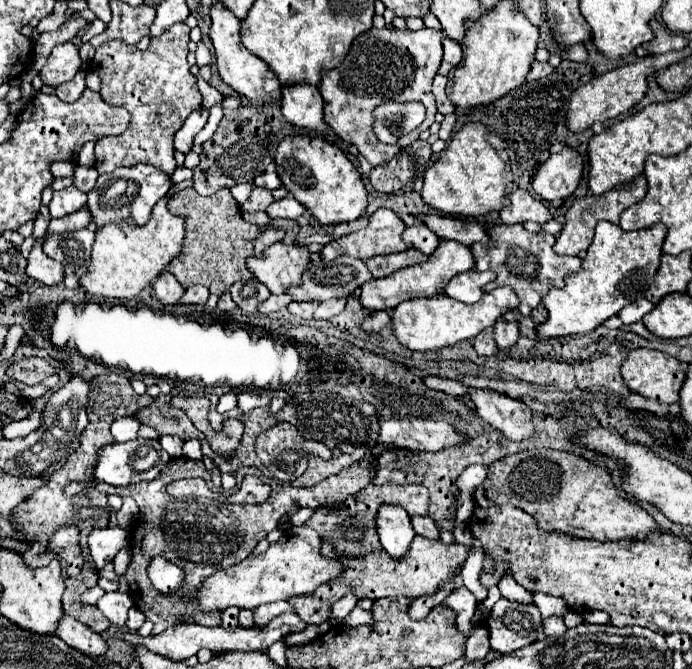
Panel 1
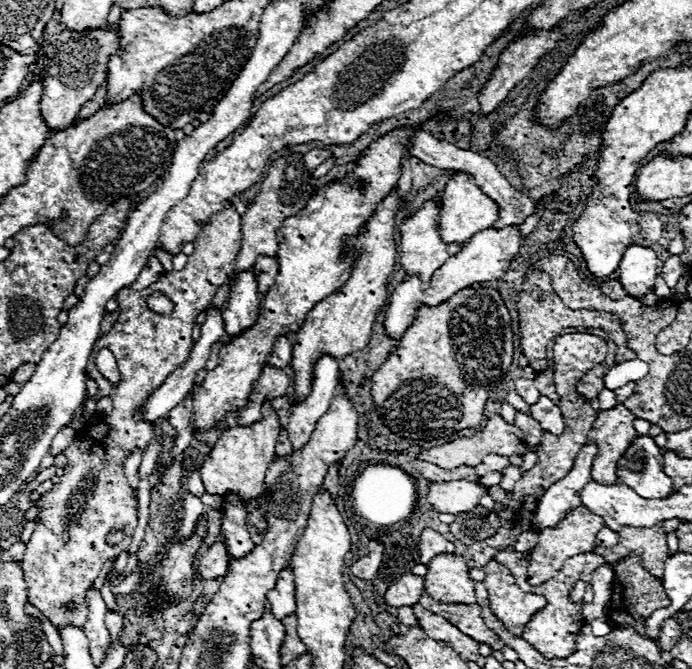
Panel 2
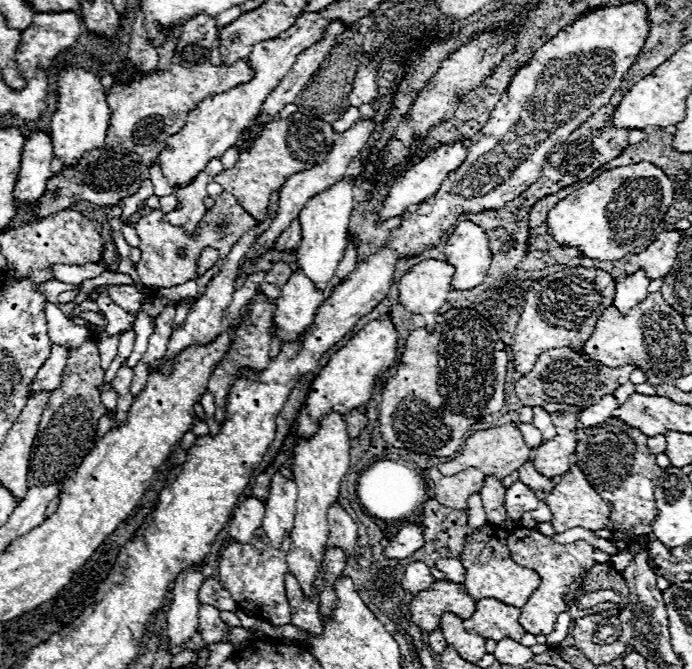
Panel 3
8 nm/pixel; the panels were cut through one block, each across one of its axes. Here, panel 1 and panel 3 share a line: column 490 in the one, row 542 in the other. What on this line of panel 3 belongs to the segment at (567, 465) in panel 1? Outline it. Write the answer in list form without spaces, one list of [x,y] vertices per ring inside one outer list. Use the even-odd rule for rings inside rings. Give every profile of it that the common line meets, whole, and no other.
[[[486,526],[478,528],[476,532],[470,532],[466,536],[464,552],[460,554],[460,562],[464,564],[464,570],[466,570],[464,586],[466,586],[468,594],[474,600],[496,598],[496,600],[500,600],[504,604],[522,608],[526,604],[526,600],[530,598],[530,594],[540,584],[540,576],[534,570],[530,570],[530,568],[514,564],[504,540],[498,538],[496,534],[490,534],[490,530]]]

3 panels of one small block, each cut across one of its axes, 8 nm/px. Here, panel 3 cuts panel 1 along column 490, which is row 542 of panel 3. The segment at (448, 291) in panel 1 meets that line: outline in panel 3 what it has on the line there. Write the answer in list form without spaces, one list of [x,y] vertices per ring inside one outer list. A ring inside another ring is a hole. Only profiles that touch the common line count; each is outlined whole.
[[[276,472],[272,476],[270,494],[266,498],[266,516],[262,524],[274,548],[280,548],[284,534],[290,534],[294,524],[294,510],[296,510],[296,484],[292,476],[284,478],[280,472]]]

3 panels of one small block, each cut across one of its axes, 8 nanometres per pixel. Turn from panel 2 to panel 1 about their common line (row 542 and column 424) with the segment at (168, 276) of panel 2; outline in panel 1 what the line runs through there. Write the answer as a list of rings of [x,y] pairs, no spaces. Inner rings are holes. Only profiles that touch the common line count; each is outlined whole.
[[[370,28],[368,32],[360,34],[346,58],[342,60],[340,68],[334,68],[334,70],[324,70],[322,72],[322,80],[320,80],[320,94],[324,98],[324,122],[344,140],[344,142],[350,142],[350,144],[356,144],[356,148],[360,150],[360,154],[372,164],[372,166],[378,166],[378,164],[384,164],[386,160],[390,160],[400,148],[412,144],[418,134],[422,130],[428,130],[430,124],[434,122],[434,114],[436,114],[436,102],[434,102],[434,96],[430,92],[430,84],[432,84],[432,78],[436,76],[438,68],[440,68],[440,60],[442,60],[442,32],[436,32],[436,30],[430,30],[430,28],[422,28],[422,30],[394,30],[394,28],[382,28],[382,30],[376,30],[376,28]],[[386,102],[420,102],[424,104],[426,108],[426,118],[424,122],[410,134],[404,134],[400,136],[400,140],[396,140],[394,144],[384,144],[376,138],[374,130],[372,130],[372,124],[374,124],[374,108],[380,106],[380,104],[386,104]]]

